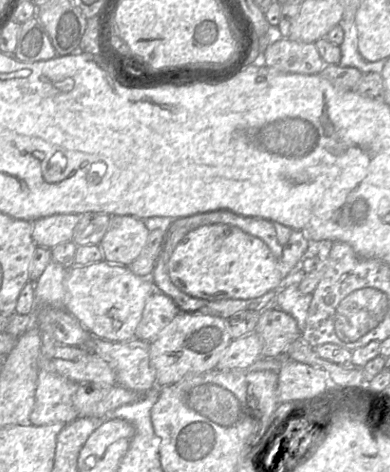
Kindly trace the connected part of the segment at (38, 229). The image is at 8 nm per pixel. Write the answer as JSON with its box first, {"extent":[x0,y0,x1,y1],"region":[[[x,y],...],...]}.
{"extent":[33,214,78,250],"region":[[[56,214],[33,221],[33,241],[37,247],[51,250],[60,243],[72,240],[78,220],[77,214]]]}

